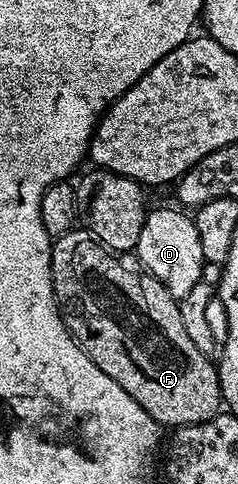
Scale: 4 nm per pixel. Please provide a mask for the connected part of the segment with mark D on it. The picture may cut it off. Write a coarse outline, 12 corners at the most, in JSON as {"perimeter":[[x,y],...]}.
{"perimeter":[[151,208],[136,256],[180,299],[203,280],[193,216]]}

